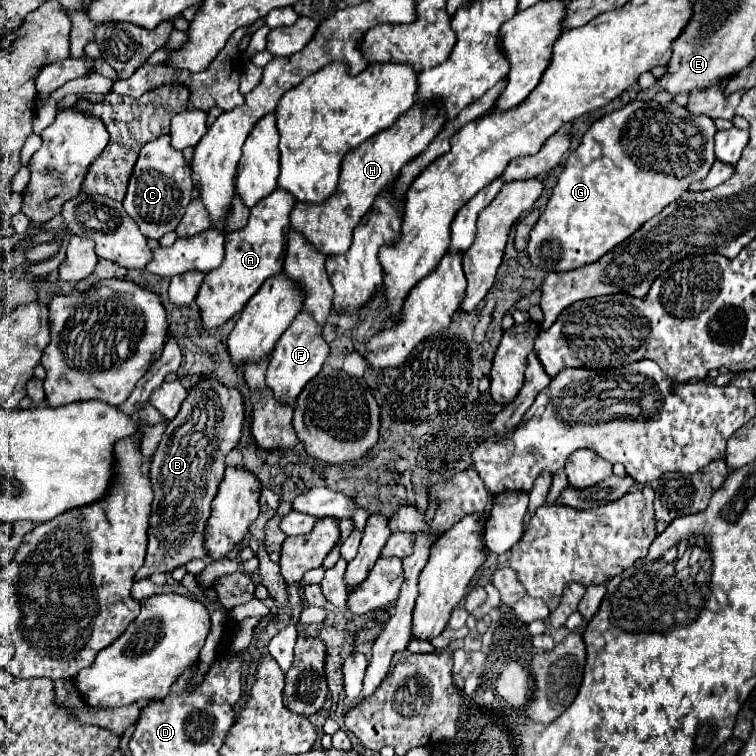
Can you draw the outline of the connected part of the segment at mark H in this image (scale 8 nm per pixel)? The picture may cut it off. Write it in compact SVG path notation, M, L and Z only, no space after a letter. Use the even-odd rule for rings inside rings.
M415 104L411 112L405 112L405 116L401 116L401 120L393 124L393 128L379 132L377 136L373 136L373 140L363 142L355 152L349 152L345 156L337 192L327 204L295 204L291 212L291 230L303 234L321 254L345 254L351 246L353 228L371 210L375 198L393 186L401 168L407 162L415 160L429 146L429 142L441 132L443 124L443 112L437 106Z

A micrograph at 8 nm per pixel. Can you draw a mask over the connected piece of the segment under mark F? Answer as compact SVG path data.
M299 312L291 326L277 340L267 366L267 386L273 390L275 400L285 406L293 406L305 384L319 374L327 354L329 346L321 336L321 328L317 328L315 320L307 312Z

